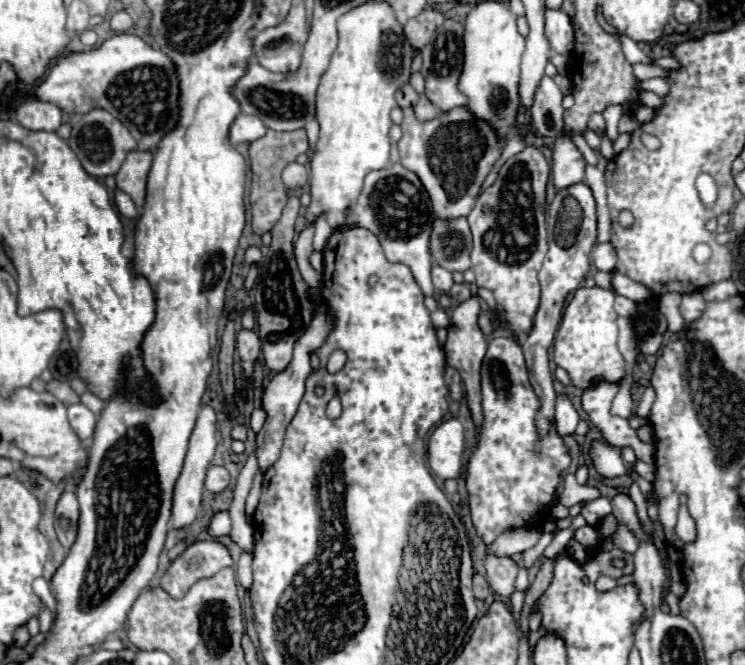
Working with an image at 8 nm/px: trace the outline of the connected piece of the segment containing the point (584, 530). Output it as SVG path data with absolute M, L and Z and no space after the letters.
M584 525L574 531L574 539L578 543L582 543L586 549L592 549L600 543L600 533L596 533L596 527L592 527L592 525Z

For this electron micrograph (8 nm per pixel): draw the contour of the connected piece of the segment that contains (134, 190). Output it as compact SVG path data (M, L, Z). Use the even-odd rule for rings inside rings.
M132 151L128 153L124 165L116 173L116 187L132 197L136 207L140 209L146 199L146 177L152 167L150 151Z

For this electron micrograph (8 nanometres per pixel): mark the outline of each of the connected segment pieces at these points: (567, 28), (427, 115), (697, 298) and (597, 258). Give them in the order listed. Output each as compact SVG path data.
M562 9L546 11L546 37L552 49L560 55L570 55L574 49L574 29L570 17Z
M420 93L420 99L418 99L418 105L414 107L414 113L418 115L420 121L428 121L438 115L438 109L428 101L428 97L424 93Z
M698 291L688 293L688 295L684 295L684 297L682 297L680 313L682 313L682 317L686 319L686 323L688 323L688 325L690 325L692 321L696 321L698 317L702 317L704 309L706 309L706 301L704 301L704 297L702 297Z
M600 243L592 251L592 263L598 271L614 271L616 267L616 251L610 243Z

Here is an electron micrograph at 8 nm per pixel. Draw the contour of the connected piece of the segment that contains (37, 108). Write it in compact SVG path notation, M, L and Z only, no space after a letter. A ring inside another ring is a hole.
M36 99L22 103L14 117L22 127L30 131L56 131L62 123L62 111L56 105Z

